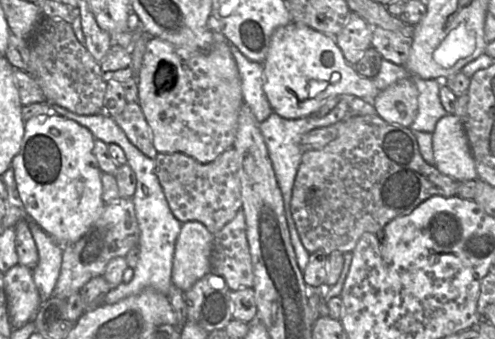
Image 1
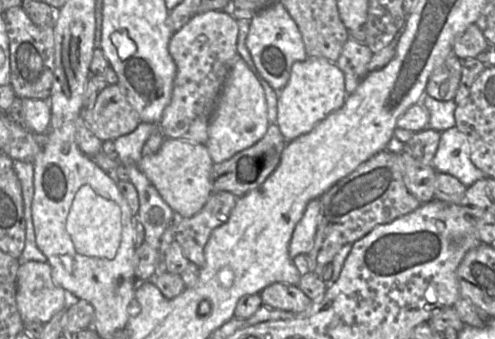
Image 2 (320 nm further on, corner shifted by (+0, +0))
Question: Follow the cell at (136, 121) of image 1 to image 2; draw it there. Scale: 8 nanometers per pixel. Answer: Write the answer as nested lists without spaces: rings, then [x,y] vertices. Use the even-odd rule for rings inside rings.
[[[109,84],[92,109],[82,110],[82,116],[102,142],[132,133],[141,123],[119,84]]]

